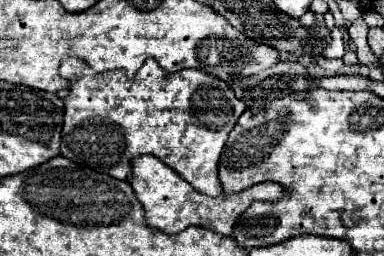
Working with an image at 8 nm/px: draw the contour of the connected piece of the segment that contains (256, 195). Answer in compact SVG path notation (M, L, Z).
M140 155L136 157L136 161L132 161L132 179L130 185L138 197L138 201L142 203L142 207L146 209L146 223L154 229L166 231L166 233L180 233L186 227L198 225L222 235L230 235L234 223L238 221L238 217L242 215L244 209L250 207L252 201L276 201L284 189L276 183L258 183L252 185L248 189L244 189L242 193L234 193L228 197L204 197L204 193L196 193L196 189L192 189L192 185L188 185L180 175L176 175L176 171L168 169L168 165L164 165L160 159L152 157L152 155Z

